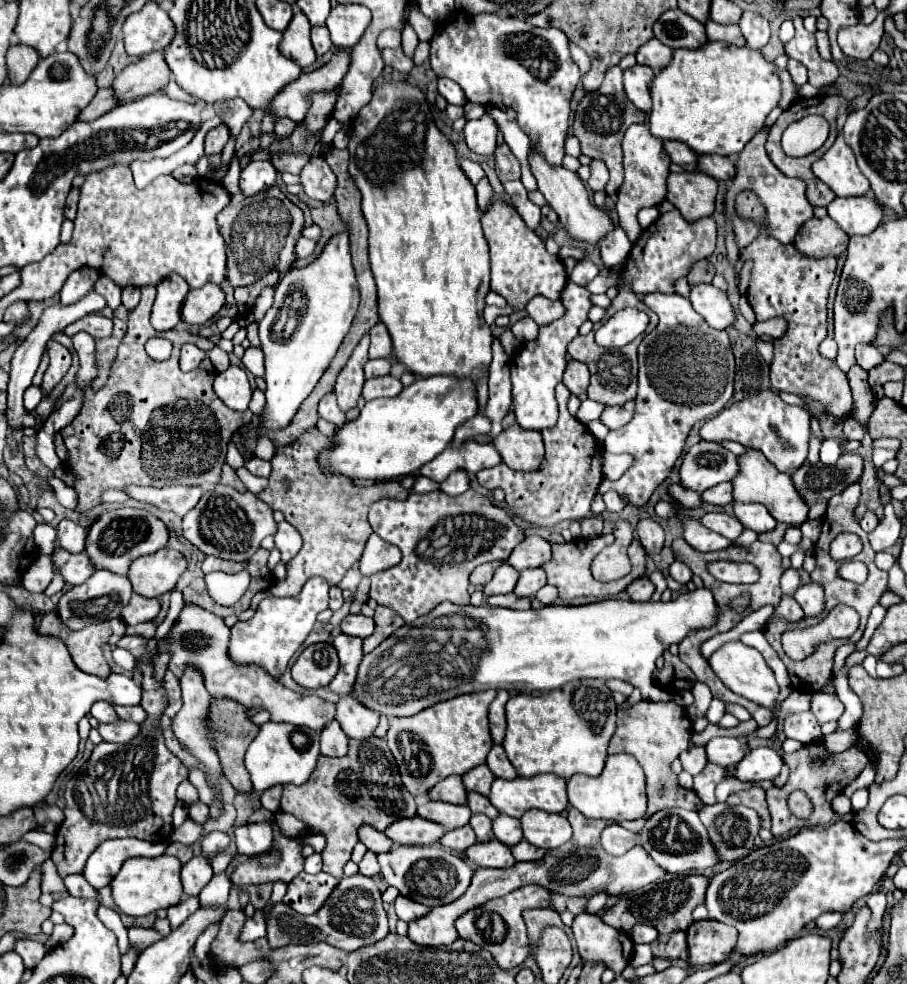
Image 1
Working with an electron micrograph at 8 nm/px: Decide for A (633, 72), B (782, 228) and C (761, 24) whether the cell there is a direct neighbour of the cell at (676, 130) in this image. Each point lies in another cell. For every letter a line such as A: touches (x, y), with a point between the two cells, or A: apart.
A: touches (649, 93)
B: touches (750, 139)
C: touches (752, 48)

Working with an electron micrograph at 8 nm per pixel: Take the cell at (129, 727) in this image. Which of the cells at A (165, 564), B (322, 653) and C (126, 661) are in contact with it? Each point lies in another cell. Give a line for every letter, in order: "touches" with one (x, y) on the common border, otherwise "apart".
A: apart
B: apart
C: apart

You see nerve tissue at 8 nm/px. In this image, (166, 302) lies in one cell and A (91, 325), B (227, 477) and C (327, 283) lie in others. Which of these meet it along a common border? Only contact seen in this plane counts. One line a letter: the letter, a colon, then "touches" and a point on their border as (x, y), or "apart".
A: apart
B: apart
C: apart

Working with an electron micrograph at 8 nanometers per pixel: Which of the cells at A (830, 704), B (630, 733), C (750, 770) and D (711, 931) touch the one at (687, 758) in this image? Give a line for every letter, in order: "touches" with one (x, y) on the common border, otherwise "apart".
A: apart
B: touches (683, 750)
C: apart
D: apart

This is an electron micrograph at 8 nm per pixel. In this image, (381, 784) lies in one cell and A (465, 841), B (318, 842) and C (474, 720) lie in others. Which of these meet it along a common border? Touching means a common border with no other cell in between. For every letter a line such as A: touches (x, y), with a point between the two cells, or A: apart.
A: apart
B: touches (324, 838)
C: touches (398, 769)

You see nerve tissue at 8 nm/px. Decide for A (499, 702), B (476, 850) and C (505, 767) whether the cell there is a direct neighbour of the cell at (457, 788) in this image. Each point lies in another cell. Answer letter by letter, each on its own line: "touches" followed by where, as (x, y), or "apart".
A: apart
B: apart
C: apart

